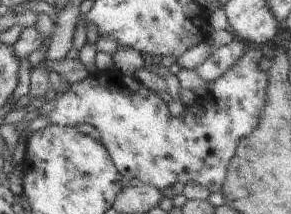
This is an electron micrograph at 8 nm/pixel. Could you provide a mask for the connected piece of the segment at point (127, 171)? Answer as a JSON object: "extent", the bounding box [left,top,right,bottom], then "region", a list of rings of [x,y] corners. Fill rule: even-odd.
{"extent":[38,47,268,193],"region":[[[254,47],[249,49],[208,88],[204,97],[190,97],[185,100],[185,111],[180,117],[171,117],[165,102],[156,92],[138,83],[132,75],[124,75],[120,70],[90,74],[84,81],[70,84],[70,89],[62,95],[56,95],[52,101],[46,101],[40,107],[38,115],[48,119],[49,125],[72,126],[78,123],[92,125],[100,133],[101,144],[108,153],[114,168],[121,178],[139,179],[146,185],[154,185],[158,191],[174,187],[176,183],[184,185],[200,184],[210,193],[220,192],[226,180],[228,165],[234,157],[238,141],[250,135],[266,105],[266,85],[268,77],[259,69],[259,61],[265,56],[264,50]]]}

